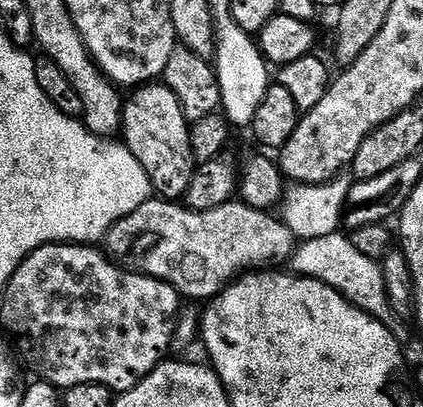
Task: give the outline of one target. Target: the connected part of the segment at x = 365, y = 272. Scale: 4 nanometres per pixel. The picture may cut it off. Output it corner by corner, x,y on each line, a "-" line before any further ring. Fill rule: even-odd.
337,232
303,241
295,249
288,266
299,278
315,278
318,282
328,284
333,290
345,296
351,306
371,314
377,322
383,322
388,327
395,325
396,315
388,300
382,263
362,255
345,233

